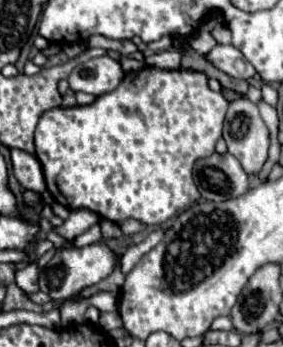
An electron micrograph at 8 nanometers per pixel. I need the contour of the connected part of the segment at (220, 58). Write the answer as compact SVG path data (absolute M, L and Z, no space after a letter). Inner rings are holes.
M216 45L206 57L214 67L236 79L250 79L256 73L254 67L244 59L240 49L236 49L234 45Z

